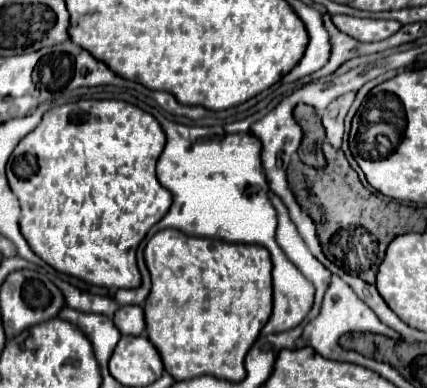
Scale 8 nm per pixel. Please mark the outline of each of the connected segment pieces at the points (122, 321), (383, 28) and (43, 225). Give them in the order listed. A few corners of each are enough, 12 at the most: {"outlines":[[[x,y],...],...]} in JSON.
{"outlines":[[[122,306],[112,320],[124,336],[144,332],[140,306]],[[332,16],[334,26],[360,40],[380,42],[400,30],[396,20]],[[120,100],[56,106],[8,160],[54,270],[138,288],[172,194]]]}

